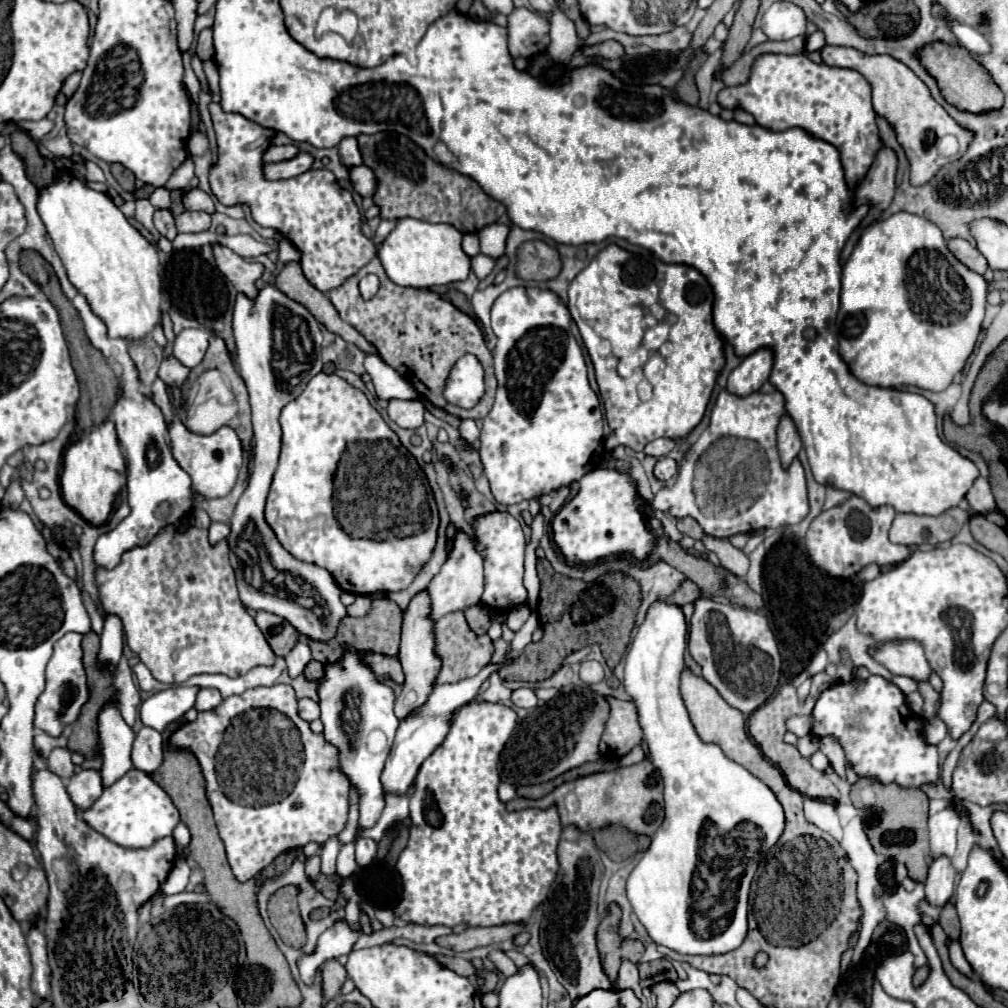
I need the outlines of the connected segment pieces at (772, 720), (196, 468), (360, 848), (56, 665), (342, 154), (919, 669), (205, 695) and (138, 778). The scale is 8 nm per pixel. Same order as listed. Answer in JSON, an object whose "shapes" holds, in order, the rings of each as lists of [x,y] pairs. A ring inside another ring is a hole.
{"shapes":[[[[783,685],[777,691],[775,697],[771,697],[767,703],[763,703],[763,707],[759,707],[759,709],[755,709],[751,713],[751,717],[749,717],[749,733],[755,739],[755,743],[761,747],[763,755],[781,769],[781,773],[785,775],[787,783],[793,789],[797,789],[799,793],[803,793],[803,795],[807,795],[811,799],[827,799],[829,801],[829,799],[837,799],[839,797],[837,787],[825,777],[825,773],[813,769],[811,763],[805,757],[801,757],[801,753],[797,751],[795,745],[787,745],[783,741],[783,735],[787,731],[785,729],[785,721],[789,717],[793,717],[793,715],[809,715],[811,709],[813,709],[813,699],[811,697],[805,703],[799,703],[795,687],[793,685]]],[[[179,419],[167,425],[167,431],[171,439],[173,457],[191,475],[191,491],[207,499],[225,497],[233,489],[239,477],[239,471],[243,467],[243,451],[241,451],[241,441],[237,433],[231,427],[223,425],[219,427],[219,431],[211,435],[197,435],[197,433],[191,433]]],[[[357,839],[355,841],[355,859],[359,867],[371,865],[371,861],[377,855],[377,843],[371,839]]],[[[67,633],[67,635],[63,635],[55,643],[55,651],[53,651],[53,657],[49,661],[47,687],[41,693],[41,699],[37,701],[33,725],[39,727],[39,729],[43,729],[51,737],[61,737],[63,731],[65,731],[65,727],[75,725],[75,719],[79,717],[81,707],[89,699],[89,685],[87,685],[87,675],[85,675],[85,667],[83,667],[81,639],[83,639],[83,635],[79,635],[79,633]]],[[[345,137],[345,139],[339,143],[339,159],[341,159],[341,163],[343,163],[347,169],[361,165],[361,155],[359,155],[357,139],[355,139],[355,137]]],[[[915,641],[881,643],[871,655],[879,663],[883,663],[893,675],[905,675],[915,681],[929,681],[931,667],[925,661],[923,647]]],[[[201,689],[199,695],[197,695],[195,709],[197,709],[197,711],[211,711],[211,709],[215,709],[221,701],[223,701],[223,697],[221,697],[219,691],[215,691],[215,689]]],[[[139,769],[127,771],[115,785],[107,787],[103,795],[81,813],[81,817],[109,841],[127,849],[145,849],[155,841],[173,835],[181,817],[177,807],[171,803],[165,789],[161,789],[147,773]]]]}

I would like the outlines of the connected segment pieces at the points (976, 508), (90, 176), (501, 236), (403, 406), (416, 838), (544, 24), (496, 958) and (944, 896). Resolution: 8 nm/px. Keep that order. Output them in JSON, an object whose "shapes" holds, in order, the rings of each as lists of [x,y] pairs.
{"shapes":[[[[977,477],[973,487],[967,491],[965,499],[969,503],[967,511],[971,515],[975,515],[975,513],[989,513],[989,511],[997,509],[993,493],[991,493],[991,487],[989,487],[989,481],[985,477]]],[[[83,161],[83,163],[85,163],[85,167],[87,167],[87,181],[105,183],[105,175],[103,175],[103,171],[101,171],[95,163],[91,163],[91,161]]],[[[493,223],[487,225],[479,231],[479,241],[481,241],[481,253],[491,257],[491,259],[499,259],[505,253],[505,239],[507,239],[509,227],[501,225],[501,223]]],[[[419,399],[411,401],[389,401],[389,417],[403,429],[417,429],[423,425],[425,405]]],[[[471,701],[467,703],[455,717],[449,735],[445,737],[445,741],[421,763],[415,781],[413,781],[413,795],[409,801],[409,817],[411,817],[411,827],[409,827],[409,843],[407,847],[401,851],[399,859],[397,859],[397,871],[401,875],[403,881],[403,899],[401,903],[393,909],[395,915],[399,915],[403,921],[407,923],[419,923],[419,925],[449,925],[455,927],[459,923],[469,923],[469,927],[495,927],[495,925],[505,925],[505,923],[527,923],[531,913],[547,899],[547,893],[551,891],[551,885],[557,877],[559,871],[559,859],[557,859],[557,843],[559,843],[559,835],[561,835],[561,821],[559,815],[555,811],[555,807],[551,809],[527,809],[527,811],[515,811],[509,813],[505,809],[505,805],[499,801],[497,797],[497,787],[501,783],[499,779],[499,755],[505,749],[509,737],[513,735],[517,725],[517,713],[509,707],[503,705],[495,705],[495,703],[477,703]]],[[[519,7],[509,15],[507,33],[509,53],[513,57],[533,57],[543,53],[549,45],[549,19],[531,9]]],[[[495,951],[491,957],[489,957],[495,965],[497,965],[497,969],[505,975],[505,977],[511,977],[511,975],[515,975],[515,971],[517,971],[517,965],[505,955],[505,953],[501,953],[501,951]]],[[[947,857],[933,861],[929,867],[929,877],[925,881],[927,903],[943,907],[951,899],[953,887],[955,887],[955,871],[951,867],[951,861]]]]}

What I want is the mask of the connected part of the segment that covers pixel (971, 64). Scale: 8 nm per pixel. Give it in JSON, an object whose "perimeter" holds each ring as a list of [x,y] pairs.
{"perimeter":[[[931,43],[919,51],[921,63],[927,67],[927,71],[937,79],[941,95],[955,107],[981,113],[987,109],[999,109],[1003,105],[1003,93],[993,83],[987,69],[977,63],[971,53],[965,47],[951,47],[945,43]]]}

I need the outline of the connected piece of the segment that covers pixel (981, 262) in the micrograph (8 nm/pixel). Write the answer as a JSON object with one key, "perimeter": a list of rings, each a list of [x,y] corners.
{"perimeter":[[[949,239],[947,241],[947,245],[949,245],[949,251],[965,265],[965,267],[969,267],[971,271],[975,271],[975,273],[979,273],[979,275],[983,275],[985,271],[987,271],[987,259],[969,243],[969,241],[965,241],[965,239]]]}

